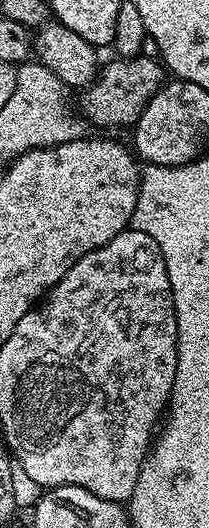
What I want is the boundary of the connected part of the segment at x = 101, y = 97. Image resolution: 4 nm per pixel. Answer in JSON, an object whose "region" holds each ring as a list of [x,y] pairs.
{"region":[[[141,55],[133,59],[121,57],[111,58],[111,63],[101,68],[98,78],[81,92],[81,114],[87,120],[91,119],[98,127],[126,127],[129,128],[144,113],[148,101],[167,82],[168,75],[163,64],[157,59],[149,59]]]}

